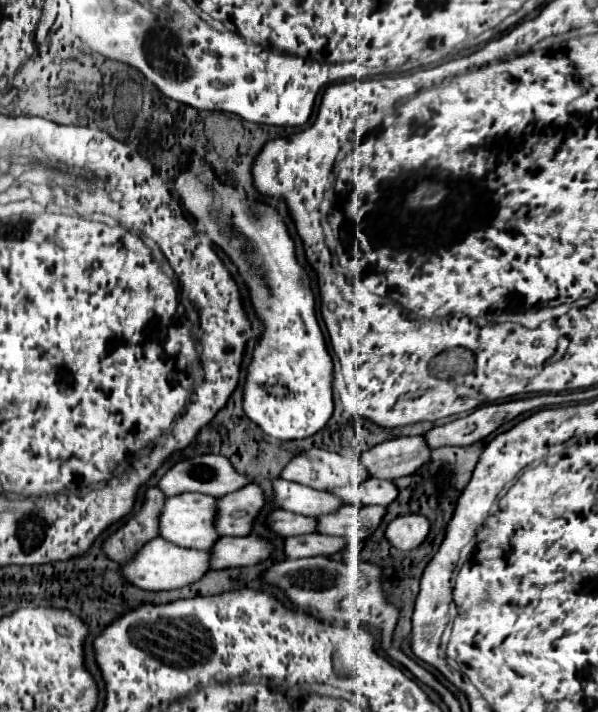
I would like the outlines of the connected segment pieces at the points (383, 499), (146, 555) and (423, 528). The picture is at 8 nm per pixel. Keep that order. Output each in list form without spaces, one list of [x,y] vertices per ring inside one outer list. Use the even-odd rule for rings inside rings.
[[[367,478],[367,482],[363,482],[361,486],[339,486],[335,490],[327,490],[327,492],[333,492],[345,504],[355,504],[355,506],[359,506],[359,504],[361,506],[367,506],[367,504],[387,506],[389,502],[393,502],[397,498],[397,488],[393,482],[375,480],[375,478]]]
[[[163,538],[149,540],[145,546],[139,548],[139,552],[135,552],[135,556],[129,562],[121,564],[123,580],[131,582],[141,590],[175,590],[175,588],[187,586],[187,582],[191,584],[199,580],[207,570],[209,570],[207,552],[179,548],[175,544],[165,542]]]
[[[407,514],[407,516],[397,516],[393,522],[389,522],[389,526],[385,528],[385,538],[397,550],[413,550],[425,540],[427,532],[429,532],[429,522],[425,516]]]

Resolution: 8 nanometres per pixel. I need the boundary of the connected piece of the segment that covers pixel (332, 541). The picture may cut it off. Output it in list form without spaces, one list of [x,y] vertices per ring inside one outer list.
[[[317,532],[305,536],[289,536],[283,540],[283,552],[287,558],[305,558],[305,556],[329,556],[339,552],[345,546],[345,538],[321,536]]]

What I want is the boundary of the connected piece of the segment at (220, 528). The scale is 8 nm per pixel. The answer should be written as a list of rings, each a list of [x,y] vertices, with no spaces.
[[[247,484],[215,502],[215,530],[219,536],[247,536],[251,524],[263,508],[263,490]]]

